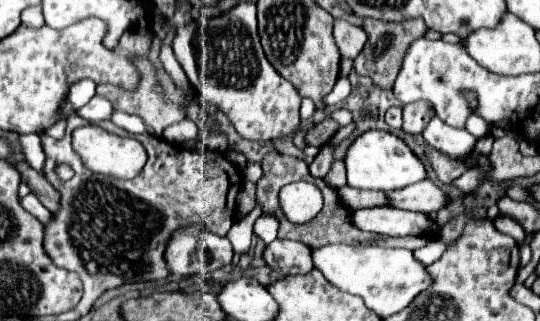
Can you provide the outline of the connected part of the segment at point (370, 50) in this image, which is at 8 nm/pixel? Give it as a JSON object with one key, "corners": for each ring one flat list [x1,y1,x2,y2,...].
{"corners":[[413,18,413,20,405,20,403,24,395,24,395,22,387,22,387,20,363,20,363,30,367,32,367,44,361,50,361,54,355,58,355,70,357,74,393,74,397,72,395,64,403,62,403,50,409,48,409,44,413,44,413,40,425,36,427,28,425,22,421,18]]}

